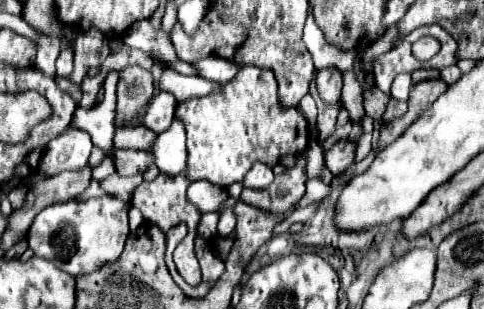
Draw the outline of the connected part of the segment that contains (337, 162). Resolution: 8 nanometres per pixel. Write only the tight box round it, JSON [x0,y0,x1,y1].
[325,143,355,175]

